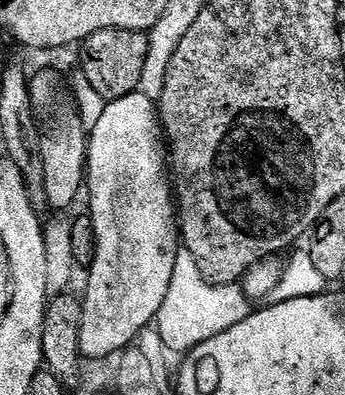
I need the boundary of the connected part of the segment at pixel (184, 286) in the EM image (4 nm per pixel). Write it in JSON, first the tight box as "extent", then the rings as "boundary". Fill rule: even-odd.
{"extent":[157,248,253,355],"boundary":[[[180,248],[177,263],[173,267],[173,279],[169,282],[169,292],[165,294],[165,303],[157,318],[157,330],[164,340],[166,348],[172,353],[186,355],[201,343],[229,331],[241,319],[252,313],[253,305],[238,284],[214,285],[201,275],[197,259],[185,248]]]}

